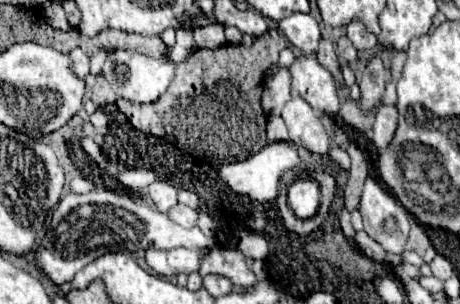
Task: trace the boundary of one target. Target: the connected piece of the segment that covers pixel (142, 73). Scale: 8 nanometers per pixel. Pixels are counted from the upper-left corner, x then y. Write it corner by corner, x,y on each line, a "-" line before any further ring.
177,30
177,42
175,42
173,48
169,48
167,56
149,58
149,56
143,56
143,54
133,52
133,50
117,50
105,60
103,76
107,78
109,86
113,88
113,92
119,98
131,100
135,104
153,104
169,88
169,84
175,76
175,68
181,62
185,62
195,52
195,48
197,46
195,46
195,40
193,40
193,32
191,30

